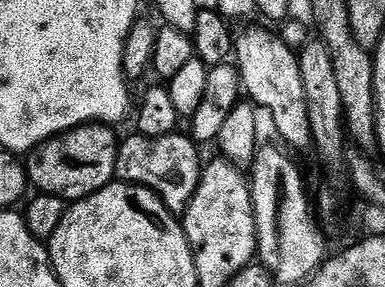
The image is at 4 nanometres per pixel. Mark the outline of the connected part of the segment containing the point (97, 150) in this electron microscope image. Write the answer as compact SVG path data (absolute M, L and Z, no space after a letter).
M89 123L87 127L75 127L72 131L63 131L62 134L41 143L26 159L28 182L39 194L57 195L65 201L85 199L98 189L116 179L116 148L118 138L109 126Z

